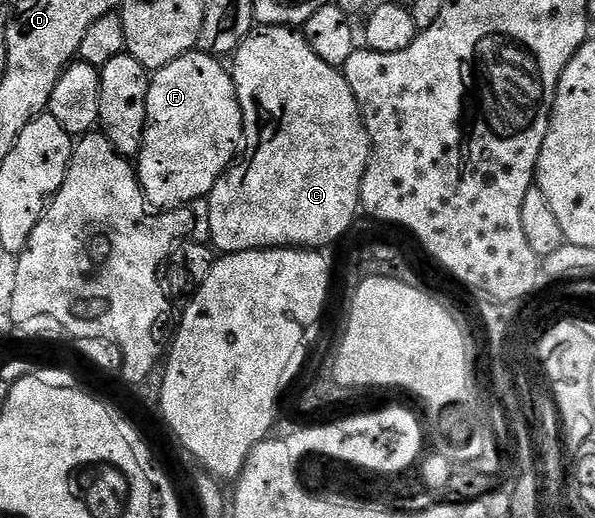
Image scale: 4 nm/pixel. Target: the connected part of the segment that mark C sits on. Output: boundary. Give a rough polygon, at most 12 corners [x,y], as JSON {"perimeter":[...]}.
{"perimeter":[[293,27],[232,56],[247,136],[209,242],[326,249],[354,223],[370,134]]}

